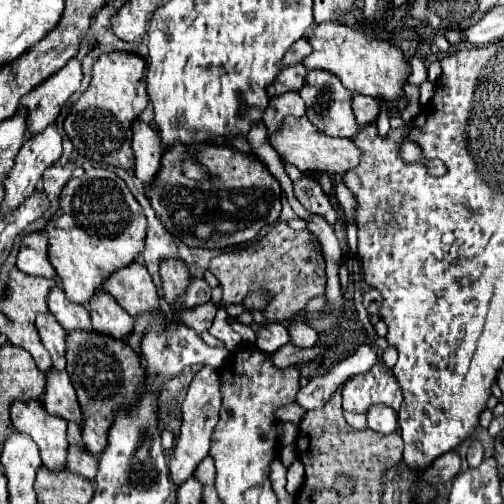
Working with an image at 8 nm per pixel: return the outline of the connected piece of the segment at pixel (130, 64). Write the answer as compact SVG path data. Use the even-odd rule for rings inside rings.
M113 51L101 55L93 65L93 79L89 89L77 99L71 113L65 117L65 133L71 143L87 159L95 163L109 163L113 167L133 171L135 155L131 149L133 121L147 107L145 91L145 59L125 51Z

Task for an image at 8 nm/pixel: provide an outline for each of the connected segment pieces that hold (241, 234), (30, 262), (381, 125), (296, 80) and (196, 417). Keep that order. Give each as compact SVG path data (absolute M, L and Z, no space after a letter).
M205 145L197 147L197 159L205 169L213 175L211 181L197 183L191 179L185 179L181 175L181 147L173 147L173 151L167 151L161 161L161 171L157 175L157 181L147 189L147 197L151 201L151 207L159 215L161 223L167 227L169 233L179 237L187 247L205 247L205 249L225 249L229 245L239 245L249 239L253 239L263 225L273 225L279 219L281 213L281 185L279 181L269 173L263 161L259 161L257 155L247 155L241 151L233 151L229 145Z
M45 231L23 237L21 251L17 255L17 267L27 275L39 275L45 279L57 277L53 265L49 263L49 239Z
M381 101L381 115L377 117L377 131L379 131L379 135L383 137L387 137L387 133L389 133L389 113L387 113L387 105L385 105L385 101Z
M297 63L293 67L285 67L281 71L281 75L271 83L269 95L277 97L277 95L283 95L283 93L289 93L289 91L299 93L301 87L305 85L305 75L307 75L307 69L303 67L303 63Z
M202 367L196 373L189 388L187 395L183 399L181 405L181 413L183 413L183 423L181 423L181 435L179 441L171 453L171 461L169 461L169 473L171 473L171 481L177 487L181 487L181 483L185 483L197 469L197 465L209 455L209 445L211 445L211 433L215 425L219 421L219 413L222 407L222 396L219 381L219 371L212 367Z

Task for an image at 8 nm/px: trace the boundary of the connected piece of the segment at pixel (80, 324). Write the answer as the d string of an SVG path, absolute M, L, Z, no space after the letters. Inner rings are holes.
M59 285L49 293L49 311L55 315L55 319L67 333L71 331L89 331L91 333L93 331L89 311L83 305L69 303Z

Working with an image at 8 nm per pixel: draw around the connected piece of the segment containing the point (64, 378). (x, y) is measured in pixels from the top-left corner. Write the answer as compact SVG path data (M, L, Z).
M65 371L63 373L49 373L43 407L47 409L49 415L57 415L65 421L77 423L79 427L83 427L83 423L85 423L83 411L79 407L77 395L75 395L75 387Z

